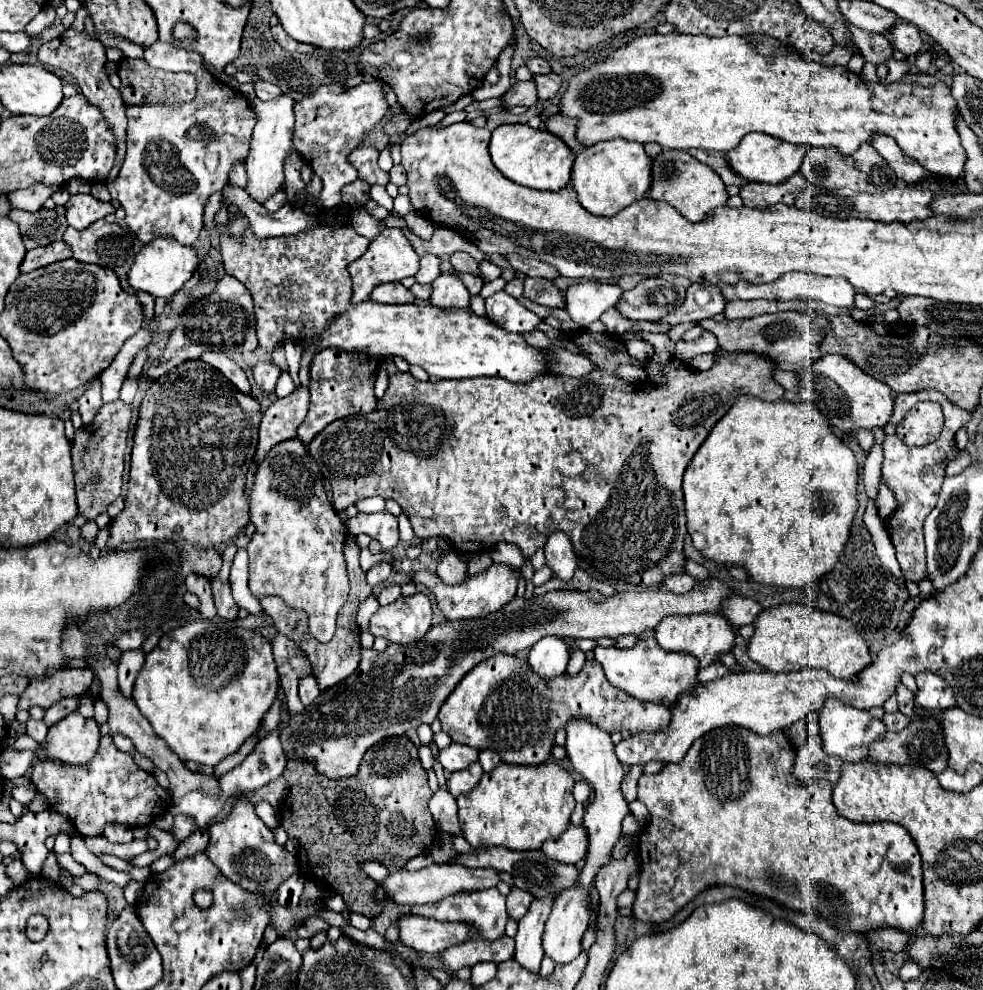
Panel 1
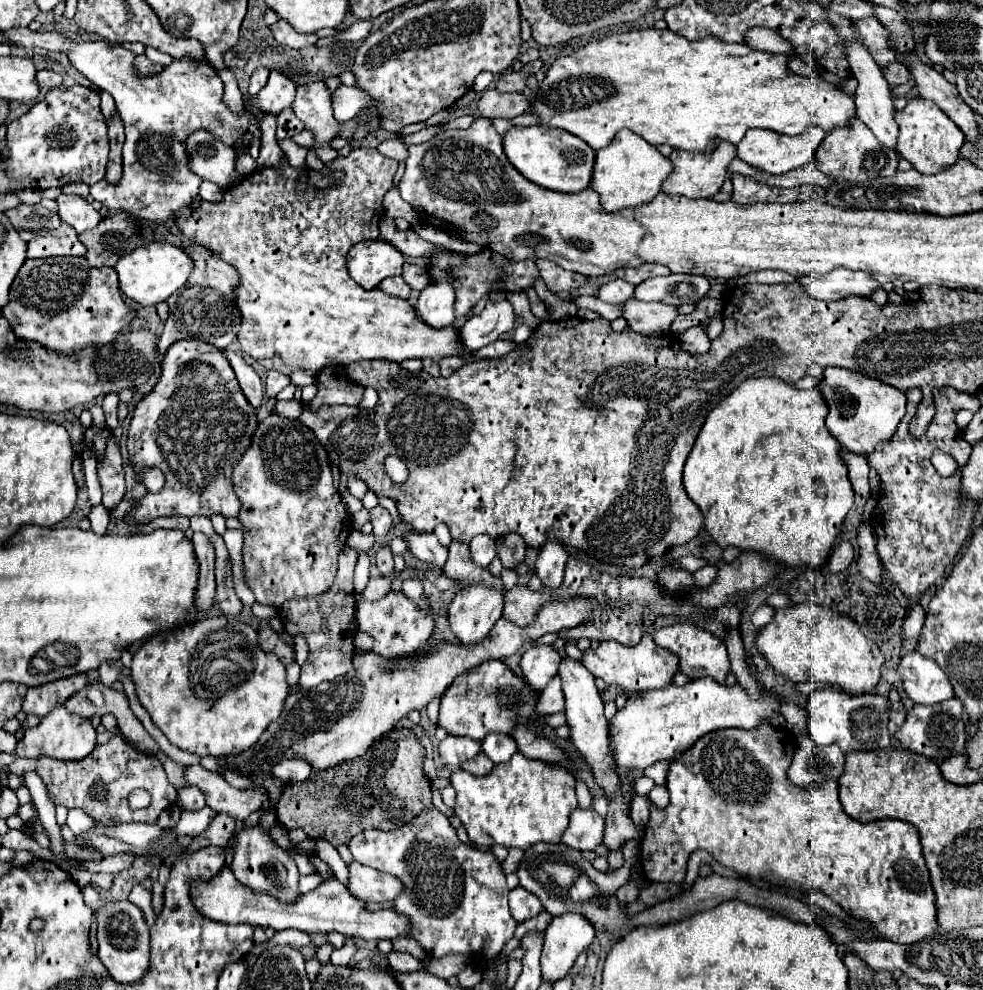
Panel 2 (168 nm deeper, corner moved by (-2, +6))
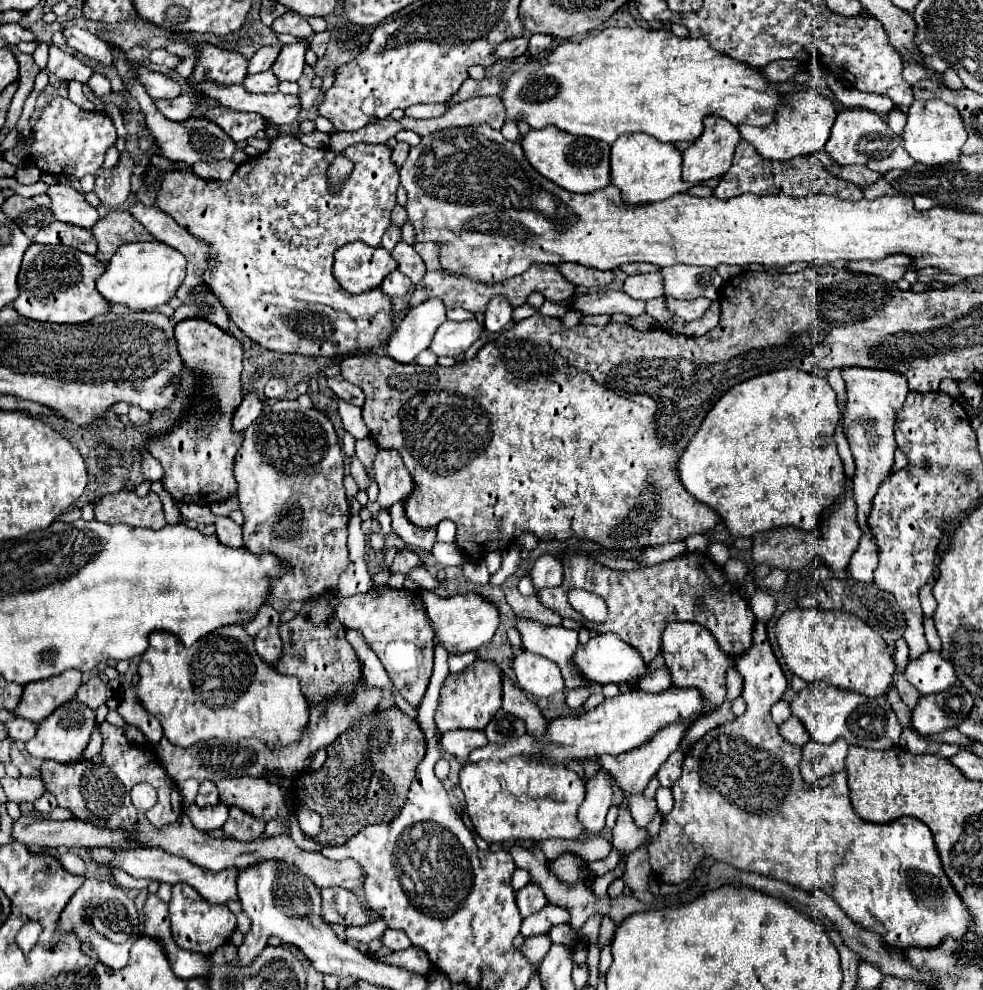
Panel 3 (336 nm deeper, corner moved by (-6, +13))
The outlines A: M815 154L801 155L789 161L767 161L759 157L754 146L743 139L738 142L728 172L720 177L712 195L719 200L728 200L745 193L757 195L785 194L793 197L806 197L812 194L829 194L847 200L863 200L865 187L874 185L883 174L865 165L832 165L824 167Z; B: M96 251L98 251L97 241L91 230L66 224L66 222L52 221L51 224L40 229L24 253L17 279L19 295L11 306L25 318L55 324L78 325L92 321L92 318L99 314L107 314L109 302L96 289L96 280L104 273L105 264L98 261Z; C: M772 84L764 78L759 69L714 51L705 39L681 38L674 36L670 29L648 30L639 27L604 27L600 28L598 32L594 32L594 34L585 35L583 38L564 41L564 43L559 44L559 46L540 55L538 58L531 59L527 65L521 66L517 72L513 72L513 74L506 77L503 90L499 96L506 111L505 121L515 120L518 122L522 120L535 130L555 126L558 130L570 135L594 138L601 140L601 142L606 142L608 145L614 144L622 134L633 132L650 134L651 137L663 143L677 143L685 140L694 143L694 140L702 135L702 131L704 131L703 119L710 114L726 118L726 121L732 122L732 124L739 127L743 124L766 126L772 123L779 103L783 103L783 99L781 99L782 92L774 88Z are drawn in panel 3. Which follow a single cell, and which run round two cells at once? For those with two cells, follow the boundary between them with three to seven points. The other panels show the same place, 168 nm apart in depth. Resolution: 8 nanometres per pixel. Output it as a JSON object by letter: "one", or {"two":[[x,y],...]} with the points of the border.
{"A":{"two":[[826,168],[832,173],[856,183],[863,190]]},"B":{"two":[[32,242],[61,243],[95,255]]},"C":"one"}

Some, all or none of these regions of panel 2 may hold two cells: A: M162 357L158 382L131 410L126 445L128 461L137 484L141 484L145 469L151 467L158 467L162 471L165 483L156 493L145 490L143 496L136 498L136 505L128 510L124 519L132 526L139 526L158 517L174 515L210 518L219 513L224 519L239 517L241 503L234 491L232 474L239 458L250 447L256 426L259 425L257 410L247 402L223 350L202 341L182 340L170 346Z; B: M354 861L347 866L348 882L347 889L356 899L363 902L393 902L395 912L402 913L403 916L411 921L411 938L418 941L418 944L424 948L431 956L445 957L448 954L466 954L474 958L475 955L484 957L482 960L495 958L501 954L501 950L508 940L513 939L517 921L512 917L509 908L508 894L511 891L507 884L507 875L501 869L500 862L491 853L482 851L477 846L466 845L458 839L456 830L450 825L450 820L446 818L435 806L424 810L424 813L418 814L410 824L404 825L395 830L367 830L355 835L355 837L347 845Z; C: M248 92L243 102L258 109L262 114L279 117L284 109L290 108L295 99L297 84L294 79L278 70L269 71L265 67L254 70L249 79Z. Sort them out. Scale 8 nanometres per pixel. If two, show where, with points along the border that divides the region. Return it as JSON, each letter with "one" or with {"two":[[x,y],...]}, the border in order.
{"A":"one","B":{"two":[[354,860],[378,870],[389,872],[402,882],[402,890],[393,902]]},"C":{"two":[[271,71],[265,85],[260,90],[254,94],[248,92]]}}

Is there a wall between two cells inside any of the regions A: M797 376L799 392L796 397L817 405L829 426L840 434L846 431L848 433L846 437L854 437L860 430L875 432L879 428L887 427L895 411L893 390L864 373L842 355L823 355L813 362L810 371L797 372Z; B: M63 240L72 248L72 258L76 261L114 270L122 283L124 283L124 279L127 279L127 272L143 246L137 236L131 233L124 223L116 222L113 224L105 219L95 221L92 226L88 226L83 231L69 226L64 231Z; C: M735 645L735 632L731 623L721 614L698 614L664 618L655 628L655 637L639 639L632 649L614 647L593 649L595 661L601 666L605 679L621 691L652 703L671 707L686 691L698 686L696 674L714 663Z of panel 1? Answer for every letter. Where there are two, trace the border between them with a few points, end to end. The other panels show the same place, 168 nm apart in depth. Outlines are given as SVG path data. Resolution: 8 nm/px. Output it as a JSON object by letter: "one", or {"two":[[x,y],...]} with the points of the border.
{"A":"one","B":"one","C":{"two":[[655,637],[662,649],[692,656],[699,669]]}}

